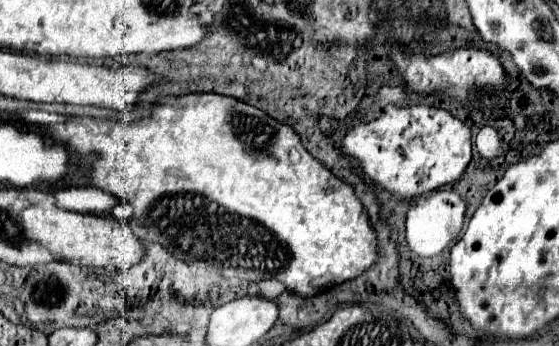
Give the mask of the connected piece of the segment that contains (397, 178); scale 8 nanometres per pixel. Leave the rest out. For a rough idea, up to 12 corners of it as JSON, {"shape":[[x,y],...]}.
{"shape":[[388,105],[342,153],[390,195],[462,177],[470,129],[446,109]]}

